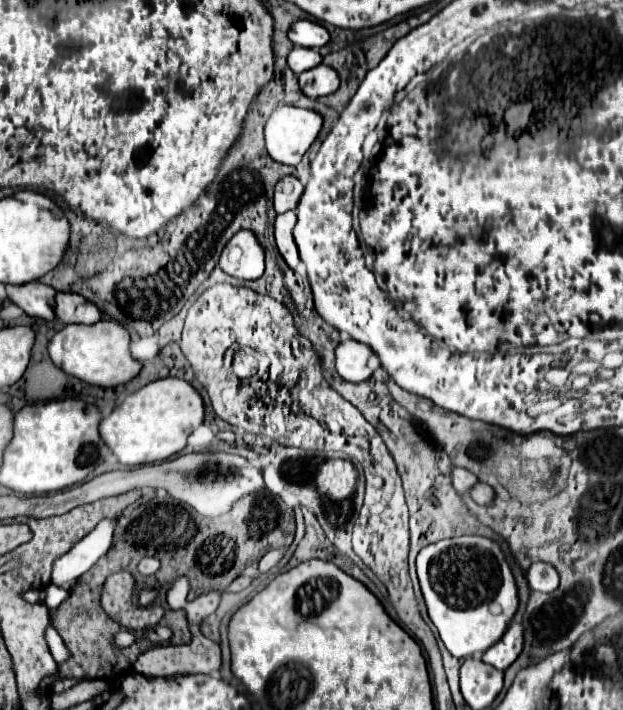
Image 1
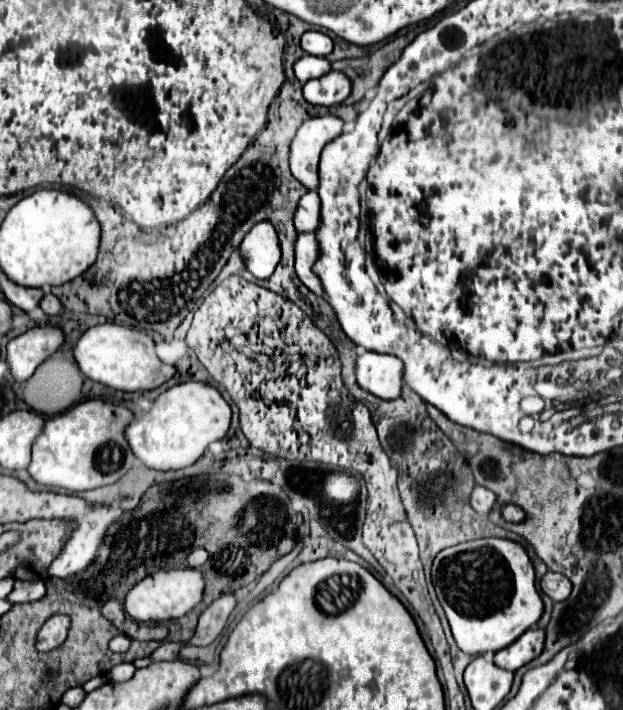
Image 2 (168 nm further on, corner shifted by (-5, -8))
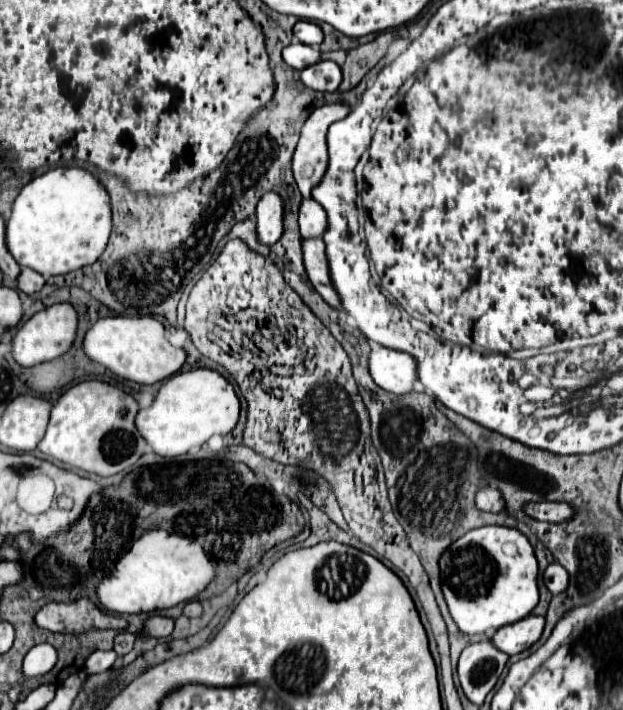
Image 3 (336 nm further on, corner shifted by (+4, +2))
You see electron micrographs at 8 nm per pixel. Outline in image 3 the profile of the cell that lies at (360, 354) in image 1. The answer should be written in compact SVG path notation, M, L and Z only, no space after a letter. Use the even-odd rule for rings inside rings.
M383 346L371 348L369 374L379 388L395 394L411 392L413 382L417 380L415 360L405 352Z

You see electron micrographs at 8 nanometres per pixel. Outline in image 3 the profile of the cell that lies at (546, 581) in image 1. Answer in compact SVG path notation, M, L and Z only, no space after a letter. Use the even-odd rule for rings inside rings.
M557 562L549 564L549 566L545 568L545 572L543 572L543 582L545 582L545 586L549 588L551 594L563 592L563 590L567 588L567 580L569 580L567 570L565 570L561 564L557 564Z

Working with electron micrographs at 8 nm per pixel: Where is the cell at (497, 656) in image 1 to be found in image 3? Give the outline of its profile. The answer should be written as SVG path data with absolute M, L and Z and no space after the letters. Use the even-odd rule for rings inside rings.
M529 614L527 618L523 618L519 622L513 622L509 626L499 628L495 632L495 636L491 638L491 642L495 644L497 650L513 656L513 654L519 654L519 652L531 648L539 640L543 626L545 626L543 616Z

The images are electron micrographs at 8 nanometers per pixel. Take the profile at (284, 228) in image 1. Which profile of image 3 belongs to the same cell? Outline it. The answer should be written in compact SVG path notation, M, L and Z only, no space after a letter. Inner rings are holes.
M307 238L303 240L303 266L313 288L327 300L333 308L339 308L339 296L335 294L331 280L327 278L327 258L325 258L325 242L323 238Z

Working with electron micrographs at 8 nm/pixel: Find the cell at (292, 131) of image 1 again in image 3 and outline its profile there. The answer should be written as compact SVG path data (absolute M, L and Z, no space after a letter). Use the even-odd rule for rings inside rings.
M325 104L315 108L301 128L301 136L291 160L295 182L303 198L311 196L311 188L321 180L327 168L327 128L349 114L347 104Z

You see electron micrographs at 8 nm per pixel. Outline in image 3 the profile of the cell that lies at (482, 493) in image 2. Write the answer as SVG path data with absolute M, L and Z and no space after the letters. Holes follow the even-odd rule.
M483 486L477 490L475 504L479 510L485 510L485 512L501 512L503 510L503 498L491 486Z

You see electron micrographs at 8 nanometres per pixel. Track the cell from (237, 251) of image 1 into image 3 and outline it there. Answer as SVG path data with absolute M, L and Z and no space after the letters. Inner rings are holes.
M267 192L257 204L257 238L273 246L283 234L283 202L275 192Z

